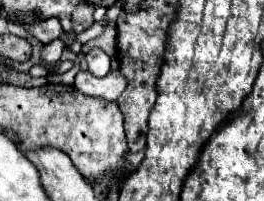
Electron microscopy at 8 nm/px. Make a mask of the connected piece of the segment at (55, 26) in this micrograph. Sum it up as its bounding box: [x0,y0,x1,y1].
[25,18,63,44]

